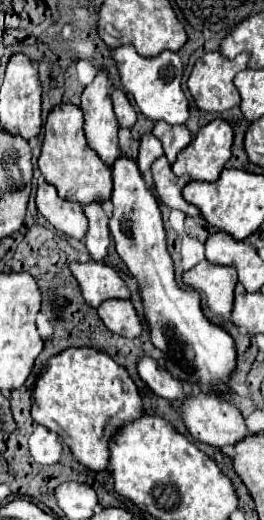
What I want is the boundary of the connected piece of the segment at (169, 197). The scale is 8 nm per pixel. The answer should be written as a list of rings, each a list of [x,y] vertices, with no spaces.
[[[162,157],[162,159],[156,159],[156,161],[152,163],[152,169],[150,169],[150,171],[152,171],[156,195],[158,195],[158,199],[160,199],[166,207],[170,207],[170,209],[180,209],[182,213],[186,213],[186,215],[190,215],[190,217],[198,217],[198,215],[200,215],[200,211],[198,211],[194,205],[186,203],[184,197],[182,197],[182,189],[184,189],[184,185],[190,181],[188,175],[176,177],[176,175],[172,173],[172,169],[170,169],[168,159],[164,159],[164,157]]]

